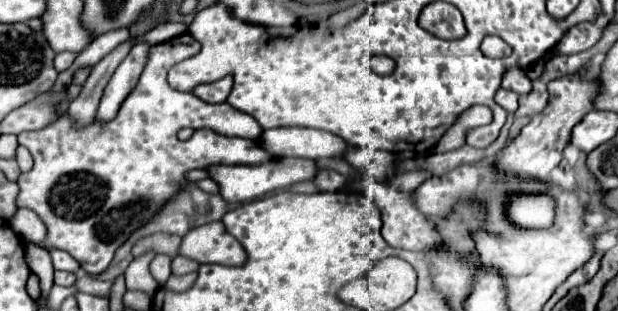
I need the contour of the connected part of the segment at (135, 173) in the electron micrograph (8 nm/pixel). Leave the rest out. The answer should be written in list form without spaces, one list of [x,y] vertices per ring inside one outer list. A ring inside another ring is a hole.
[[[187,31],[153,45],[139,83],[111,121],[73,127],[71,115],[63,113],[45,129],[17,135],[35,159],[33,169],[19,175],[17,207],[31,209],[43,219],[49,231],[43,243],[45,249],[55,247],[71,253],[89,275],[103,273],[127,237],[147,225],[173,195],[189,185],[185,173],[197,167],[213,165],[207,169],[209,177],[219,183],[221,197],[230,203],[253,201],[295,181],[315,179],[313,159],[271,159],[259,143],[252,141],[262,134],[252,116],[233,109],[228,102],[206,103],[193,93],[169,87],[169,69],[199,51],[199,41]],[[183,127],[197,129],[189,141],[177,139],[177,131]]]

